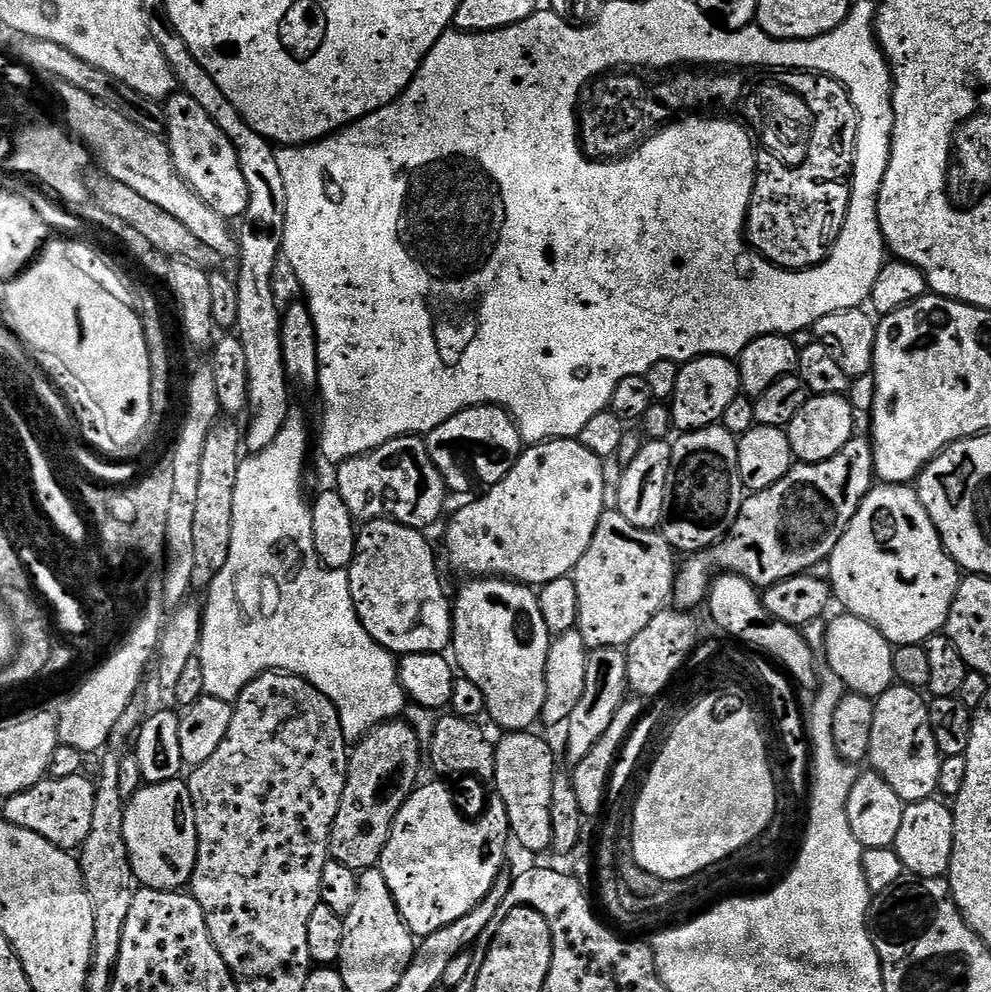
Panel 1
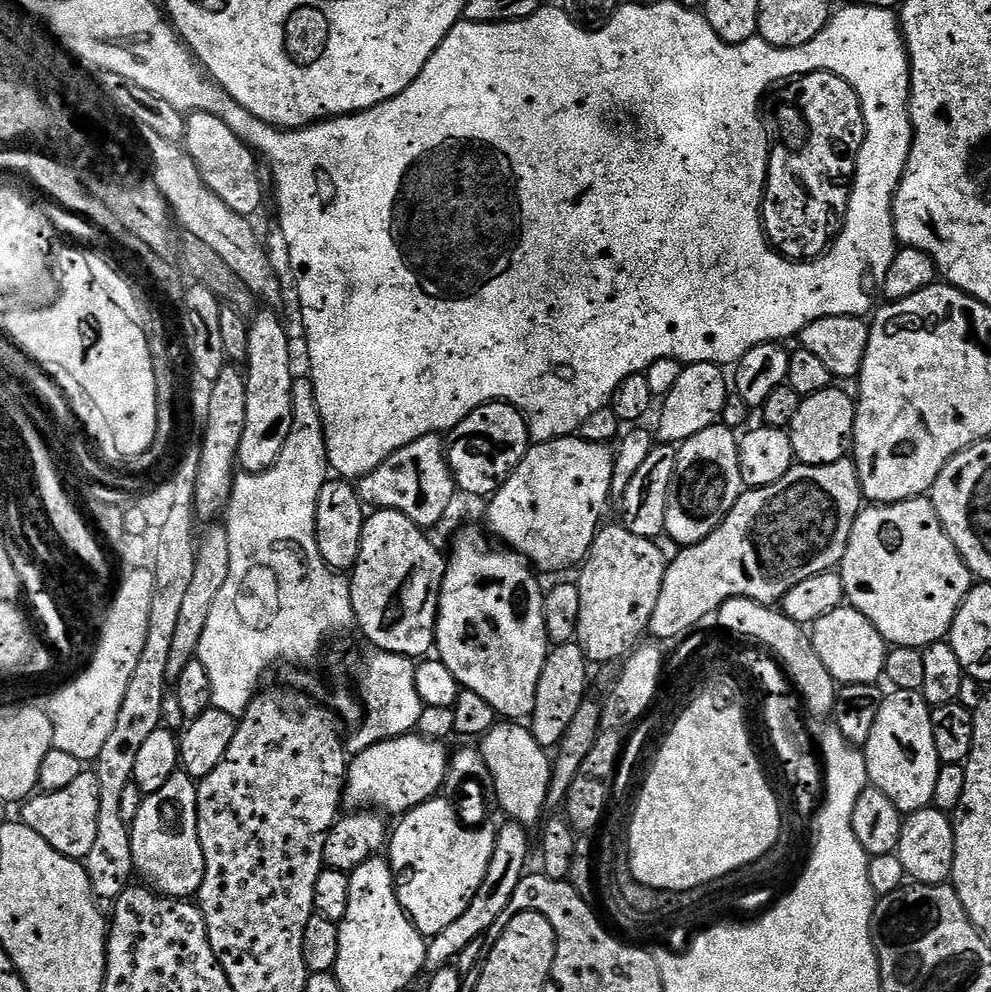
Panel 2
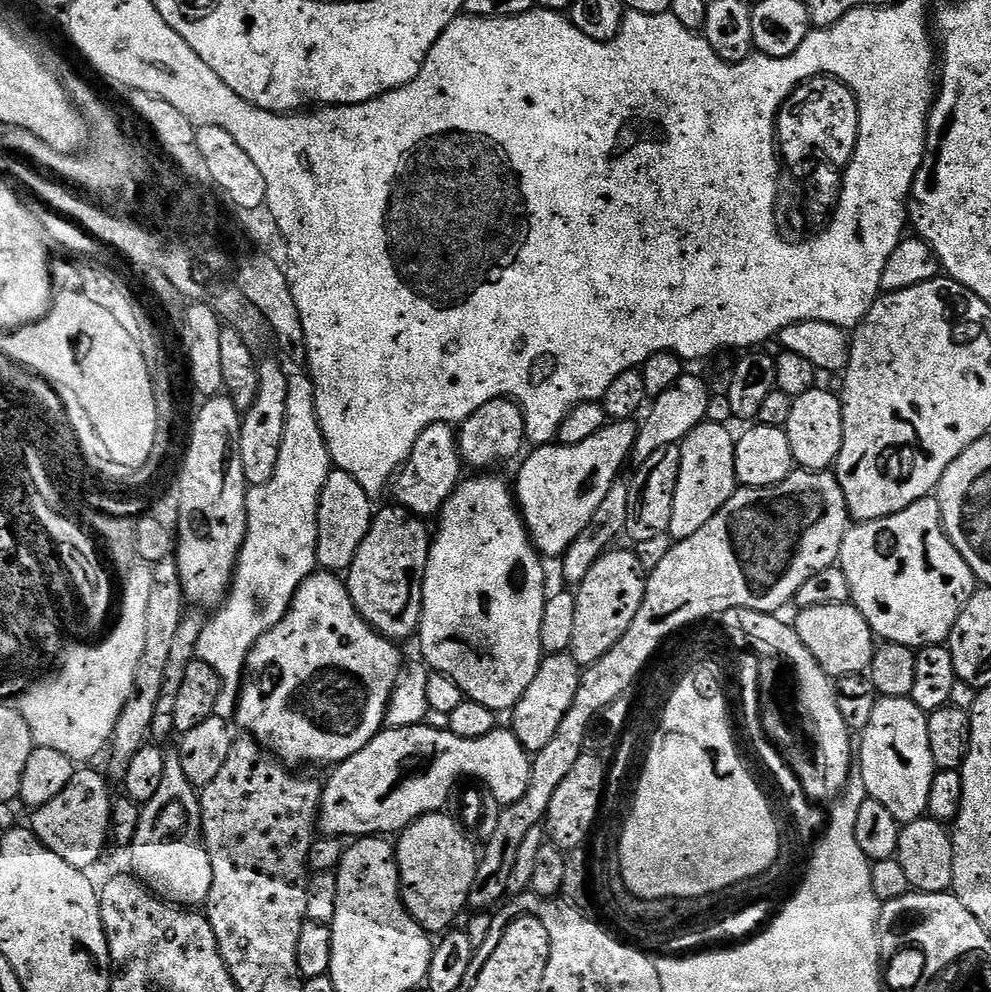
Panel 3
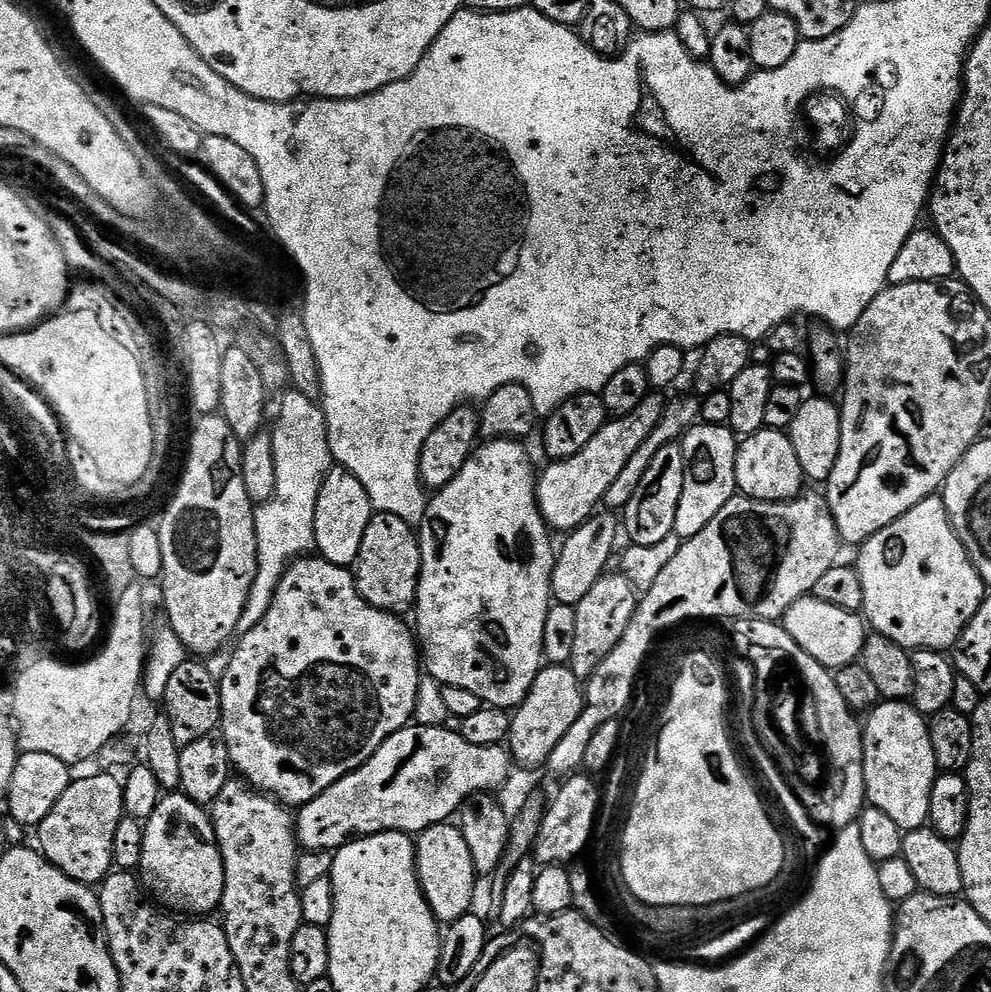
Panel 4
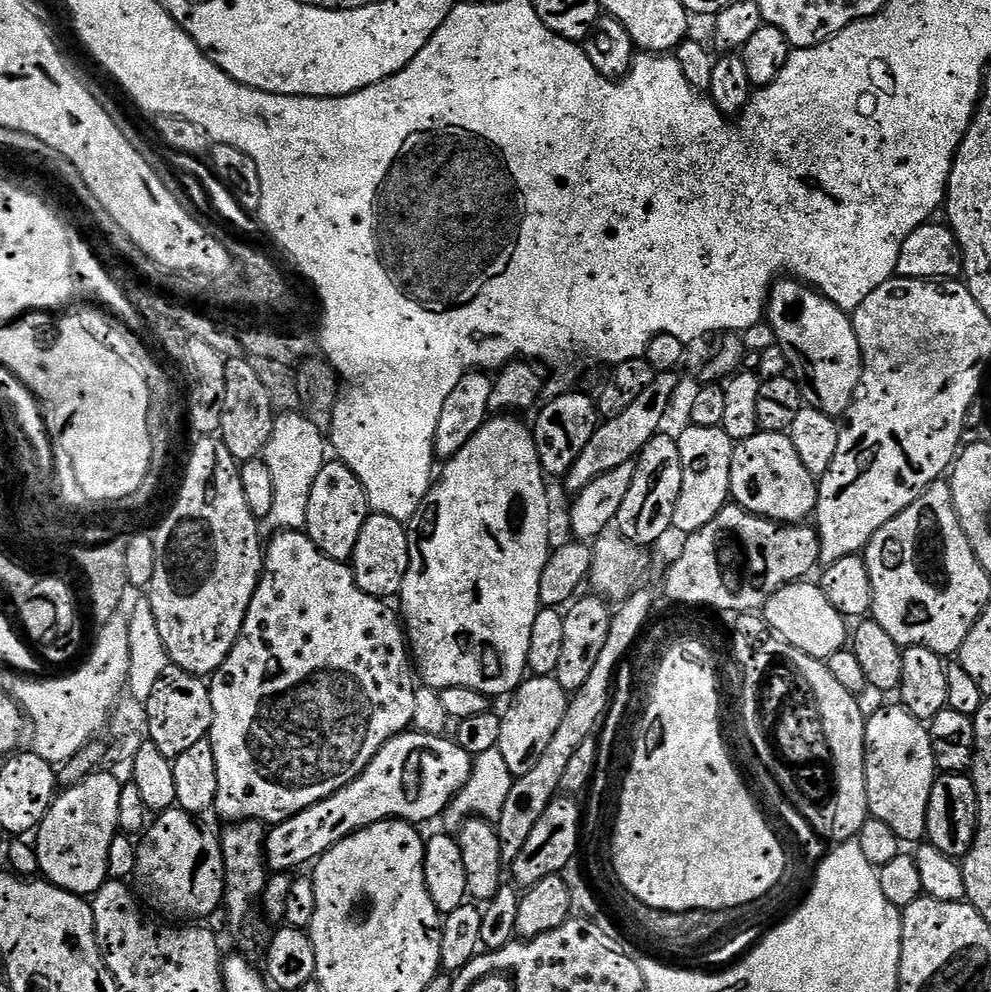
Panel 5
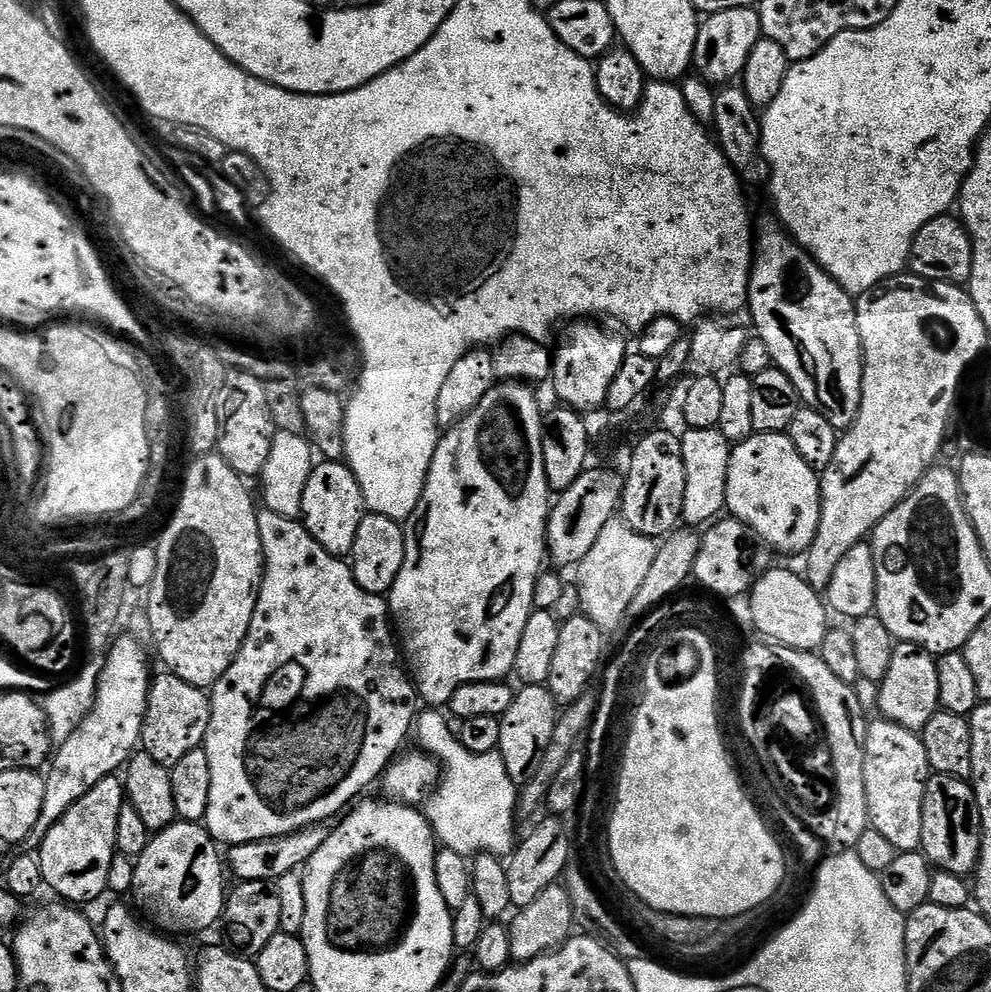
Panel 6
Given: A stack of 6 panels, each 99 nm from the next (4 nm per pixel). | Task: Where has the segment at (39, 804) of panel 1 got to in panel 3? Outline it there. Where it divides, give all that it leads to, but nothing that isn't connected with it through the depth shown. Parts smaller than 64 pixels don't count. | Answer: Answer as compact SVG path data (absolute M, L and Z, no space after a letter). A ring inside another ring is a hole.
M84 766L76 771L74 778L70 778L66 790L62 790L58 798L50 798L46 806L31 813L30 830L46 847L54 850L62 862L70 862L70 866L81 870L92 870L104 847L110 844L113 803L114 796L108 793L107 782L92 766Z

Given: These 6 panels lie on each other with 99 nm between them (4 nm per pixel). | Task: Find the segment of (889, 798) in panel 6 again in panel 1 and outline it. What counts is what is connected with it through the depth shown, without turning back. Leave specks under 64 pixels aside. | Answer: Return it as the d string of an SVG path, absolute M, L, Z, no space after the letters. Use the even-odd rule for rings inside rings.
M897 683L875 697L874 734L870 734L870 754L867 763L871 771L878 773L908 804L930 800L938 792L938 770L942 759L938 742L934 742L934 730L930 730L929 701L923 700L915 688Z

